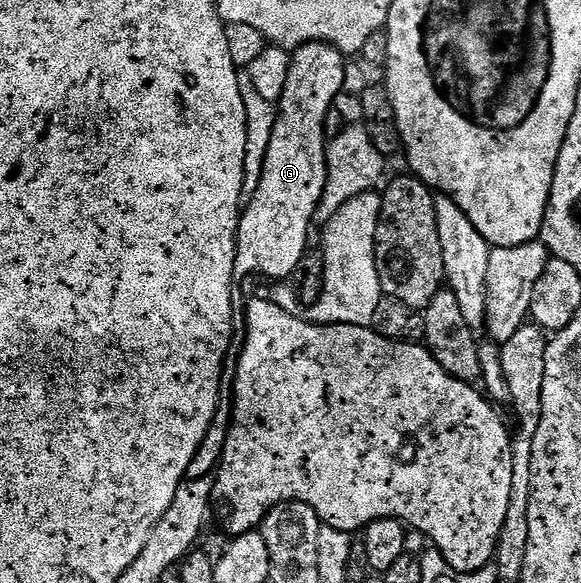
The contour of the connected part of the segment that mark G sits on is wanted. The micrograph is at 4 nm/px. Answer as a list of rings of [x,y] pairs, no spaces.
[[[304,43],[300,47],[295,48],[291,52],[289,61],[289,73],[286,78],[286,87],[282,90],[282,95],[276,107],[276,120],[274,121],[274,129],[270,133],[270,145],[266,149],[266,157],[262,165],[262,181],[258,181],[258,193],[254,193],[254,201],[250,201],[250,205],[246,205],[240,212],[240,230],[238,232],[238,262],[236,264],[237,276],[243,277],[251,271],[256,271],[260,267],[260,227],[268,230],[268,255],[272,260],[268,263],[268,271],[272,275],[291,276],[294,265],[298,265],[298,261],[304,256],[305,251],[309,250],[308,243],[308,227],[313,226],[312,218],[318,209],[318,201],[322,197],[322,193],[326,189],[326,117],[333,111],[333,103],[338,96],[338,91],[342,88],[343,73],[346,66],[346,56],[343,51],[332,46],[330,43]]]

